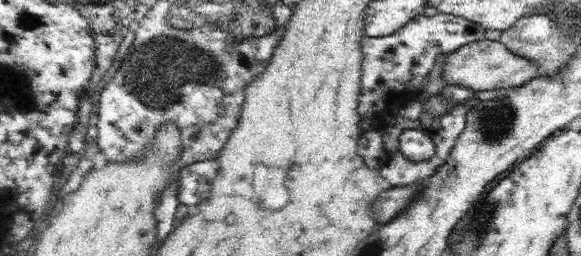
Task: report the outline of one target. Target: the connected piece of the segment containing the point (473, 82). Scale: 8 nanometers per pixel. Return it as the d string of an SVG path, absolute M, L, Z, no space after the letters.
M487 38L466 43L453 53L445 56L443 66L445 81L451 85L472 89L475 92L518 88L536 75L539 75L536 63L518 54L511 53L511 50L507 49L507 46L500 41Z

